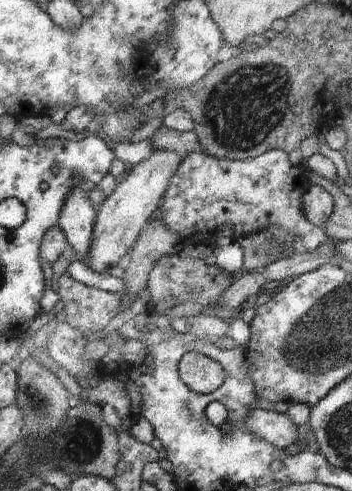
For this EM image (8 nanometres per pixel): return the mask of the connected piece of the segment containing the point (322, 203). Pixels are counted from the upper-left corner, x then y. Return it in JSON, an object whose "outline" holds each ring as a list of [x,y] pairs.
{"outline":[[[311,183],[301,198],[304,216],[317,227],[324,227],[329,216],[334,212],[334,198],[331,189]]]}

